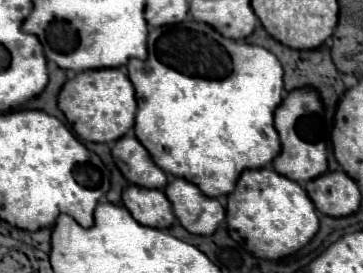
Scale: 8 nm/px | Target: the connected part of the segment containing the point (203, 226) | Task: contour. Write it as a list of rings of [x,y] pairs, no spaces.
[[[171,179],[165,187],[165,195],[181,225],[191,233],[213,235],[217,225],[225,219],[223,205],[213,197],[205,197],[201,189],[187,179]]]

